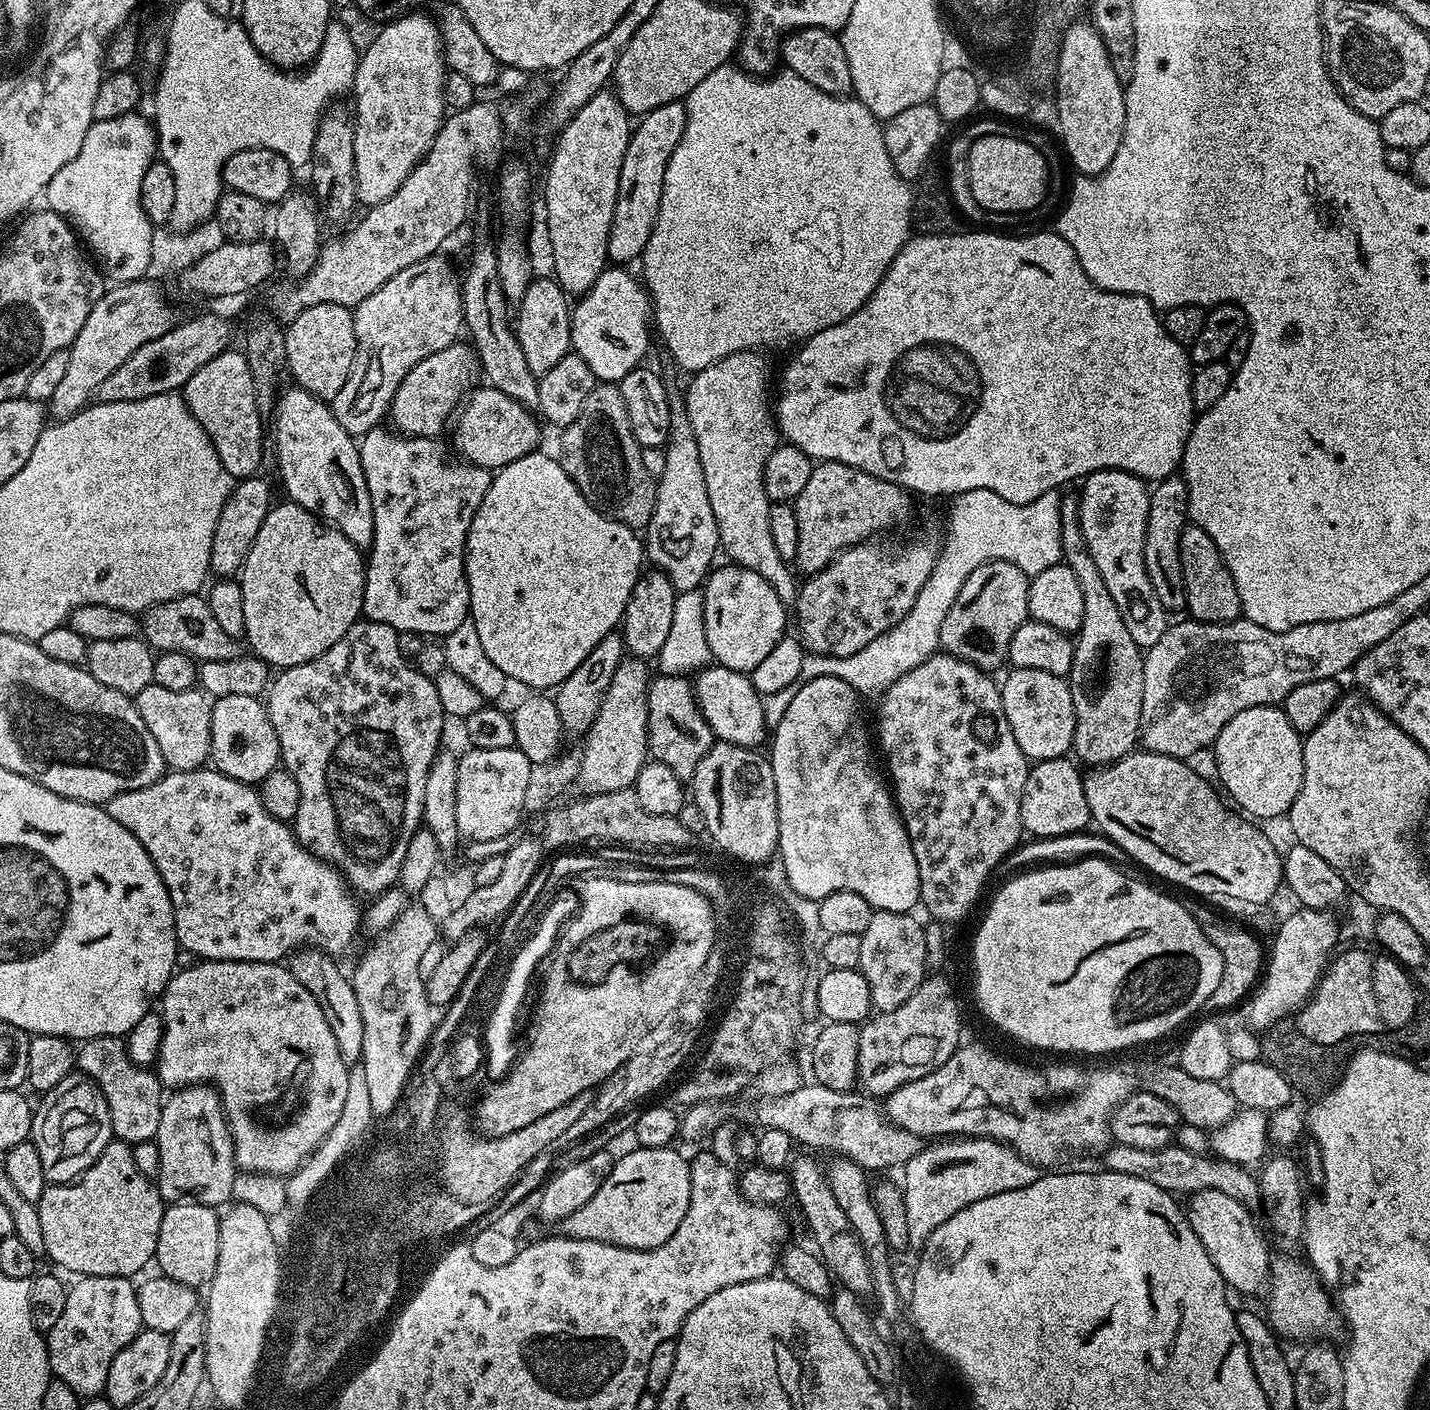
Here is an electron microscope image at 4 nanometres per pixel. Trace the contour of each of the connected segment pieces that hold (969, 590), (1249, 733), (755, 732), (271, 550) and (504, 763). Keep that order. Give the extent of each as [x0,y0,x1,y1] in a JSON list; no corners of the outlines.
[[940,560,1030,670],[1214,704,1304,821],[694,663,770,749],[238,502,366,670],[454,746,532,840]]

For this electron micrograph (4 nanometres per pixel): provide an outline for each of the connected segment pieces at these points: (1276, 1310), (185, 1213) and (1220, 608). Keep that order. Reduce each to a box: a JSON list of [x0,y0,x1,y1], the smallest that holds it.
[[1266,1259,1342,1342],[154,1202,220,1286],[1180,522,1241,624]]

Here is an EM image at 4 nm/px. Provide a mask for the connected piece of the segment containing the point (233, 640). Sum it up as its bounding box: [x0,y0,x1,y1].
[142,595,241,662]

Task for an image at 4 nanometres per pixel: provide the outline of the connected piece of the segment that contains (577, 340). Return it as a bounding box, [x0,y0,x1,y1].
[571,266,654,382]

